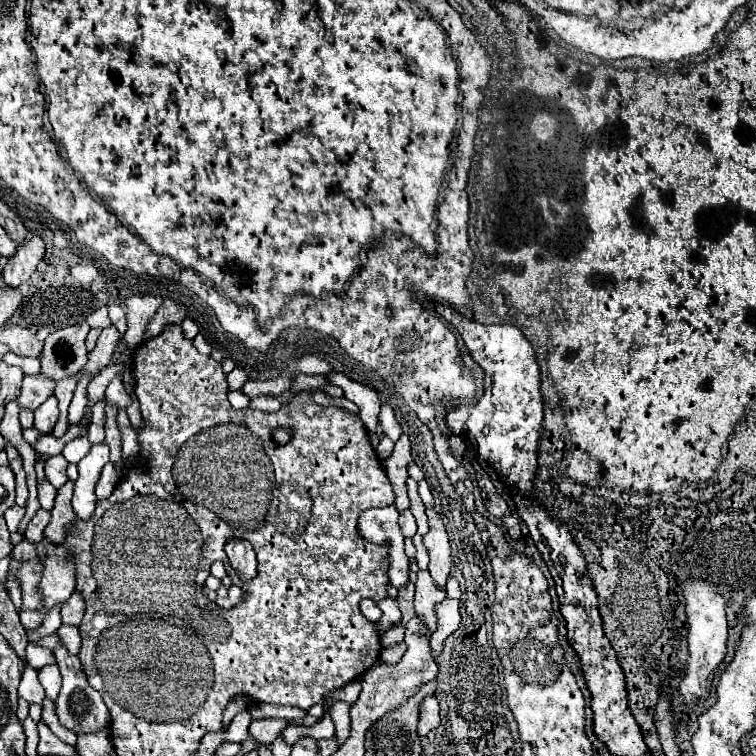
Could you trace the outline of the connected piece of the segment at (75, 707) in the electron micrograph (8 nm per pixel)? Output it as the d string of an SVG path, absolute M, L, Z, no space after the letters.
M55 632L51 636L43 636L35 644L37 646L43 646L43 648L49 648L55 654L55 658L57 658L57 666L61 668L63 686L61 686L61 692L59 692L59 698L57 698L57 716L59 716L61 724L67 726L69 730L75 730L75 734L81 734L81 732L97 732L101 728L107 728L111 716L109 716L109 710L107 710L103 698L97 694L95 688L91 688L91 684L85 678L81 660L65 650L59 634Z

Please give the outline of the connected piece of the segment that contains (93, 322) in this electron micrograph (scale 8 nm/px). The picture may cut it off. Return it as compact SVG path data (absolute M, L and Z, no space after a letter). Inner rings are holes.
M103 306L103 308L97 308L93 314L89 314L87 322L89 322L91 328L107 328L107 326L111 326L111 320L109 320L109 314L107 314L107 308L105 308L105 306Z

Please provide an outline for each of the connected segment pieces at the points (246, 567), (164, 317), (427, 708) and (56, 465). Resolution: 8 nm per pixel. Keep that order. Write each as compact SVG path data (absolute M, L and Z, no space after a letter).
M231 540L225 546L229 564L239 574L241 580L251 580L257 576L257 558L247 540Z
M165 300L161 304L161 308L157 310L157 316L153 320L149 320L147 330L143 334L143 340L147 340L149 336L157 336L163 332L163 328L167 324L181 324L185 318L185 312L181 306L177 306L173 300Z
M435 696L425 698L425 700L421 702L421 712L419 712L419 716L421 716L421 718L419 718L417 730L419 730L421 736L427 736L433 728L439 726L439 702L437 702Z
M49 460L45 464L45 476L55 486L61 488L67 482L67 460Z

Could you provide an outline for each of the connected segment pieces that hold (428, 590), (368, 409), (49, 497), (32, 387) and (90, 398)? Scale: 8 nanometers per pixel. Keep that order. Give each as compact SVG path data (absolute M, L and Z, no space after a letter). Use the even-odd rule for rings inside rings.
M419 570L417 572L417 582L415 582L415 612L423 622L427 622L427 636L437 628L437 616L433 612L433 604L441 602L445 598L445 588L439 588L429 570Z
M333 372L327 378L331 380L331 384L335 384L335 386L339 386L343 390L347 400L351 400L351 402L355 402L359 406L359 418L363 420L367 430L375 430L377 416L379 416L379 406L381 406L377 392L373 388L361 384L361 382L349 380L345 374Z
M41 480L39 482L39 502L45 510L51 510L53 508L53 500L55 500L55 494L57 490L47 482L47 480Z
M41 372L35 376L25 376L21 394L19 394L19 404L23 408L35 410L35 408L39 408L39 404L43 404L53 394L53 388L55 388L55 382L47 376L43 376Z
M121 364L105 366L105 368L89 382L89 386L87 386L87 406L85 406L85 410L87 410L87 412L85 412L87 420L83 420L85 426L89 426L89 418L91 418L91 408L93 408L93 404L97 404L99 400L105 398L105 388L107 388L107 384L115 378L117 372L123 372L123 366L121 366Z

